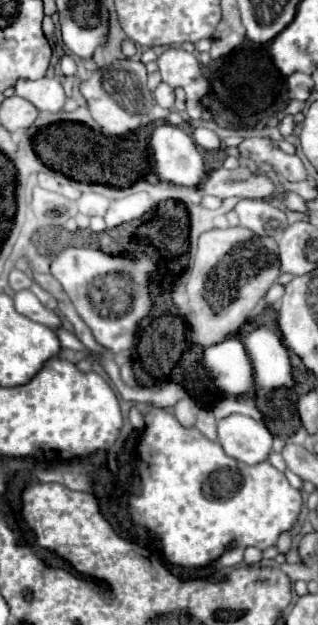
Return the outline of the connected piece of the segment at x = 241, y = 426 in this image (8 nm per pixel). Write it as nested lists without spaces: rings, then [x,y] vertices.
[[[229,415],[217,421],[219,443],[223,451],[247,465],[257,465],[271,453],[271,431],[245,415]]]

